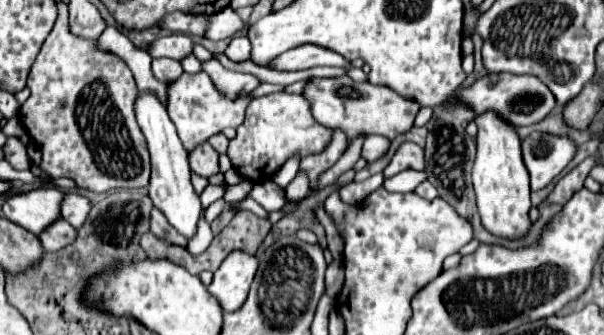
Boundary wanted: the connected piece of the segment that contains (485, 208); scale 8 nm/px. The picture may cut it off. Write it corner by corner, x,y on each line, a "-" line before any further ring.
483,114
475,118
479,134
477,134
477,158
473,166
473,186
477,194
477,208
481,216
481,224
493,236
505,240
519,240
523,238
529,228
529,172
525,170
521,158
521,142
515,128
501,122
495,114

